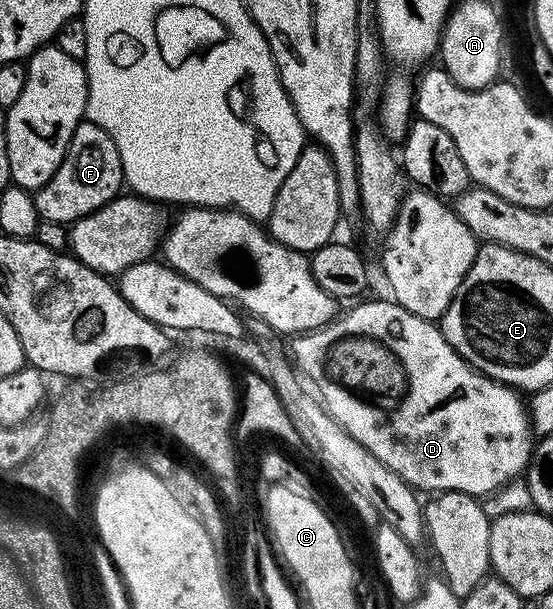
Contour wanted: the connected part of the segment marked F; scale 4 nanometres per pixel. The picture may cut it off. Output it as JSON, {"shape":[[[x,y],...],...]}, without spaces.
{"shape":[[[82,121],[78,129],[74,129],[74,137],[66,149],[62,165],[58,165],[58,173],[50,177],[41,191],[35,192],[34,198],[43,222],[71,225],[116,198],[124,186],[122,161],[110,133],[98,125]]]}

